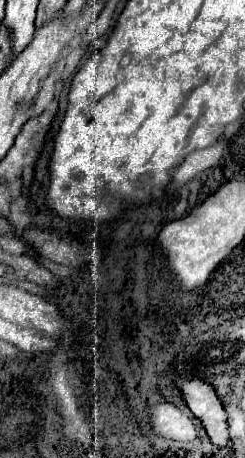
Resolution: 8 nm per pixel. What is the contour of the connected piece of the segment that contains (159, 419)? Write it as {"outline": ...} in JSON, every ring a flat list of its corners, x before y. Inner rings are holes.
{"outline":[[173,404,155,406,151,422,153,422,155,432,163,438,179,440,179,442,191,442,197,438,191,418,183,414,179,408,175,408]]}

